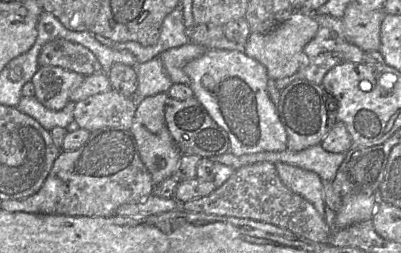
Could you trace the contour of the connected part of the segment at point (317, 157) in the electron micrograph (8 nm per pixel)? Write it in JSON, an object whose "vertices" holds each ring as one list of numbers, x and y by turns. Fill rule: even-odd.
{"vertices":[[317,144,300,151,285,149,283,151,263,151,240,156,226,152,209,159,214,163,228,165,235,170,258,162,284,162,314,171,325,183,326,181,332,181,344,158,345,153,328,152,323,149,321,144]]}

